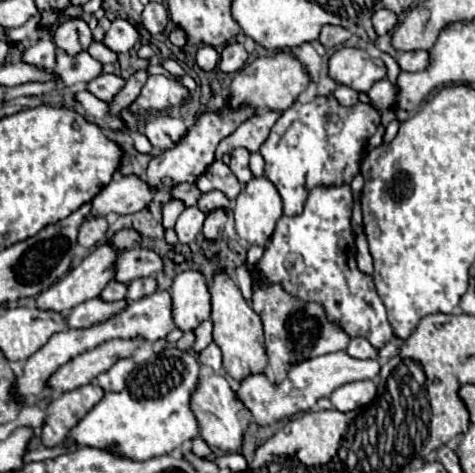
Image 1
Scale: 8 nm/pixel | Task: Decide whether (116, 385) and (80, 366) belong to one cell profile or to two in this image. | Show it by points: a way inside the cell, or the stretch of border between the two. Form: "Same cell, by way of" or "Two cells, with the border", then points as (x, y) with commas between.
Two cells, with the border (95, 380), (100, 374), (102, 374), (102, 372), (106, 372), (107, 369), (110, 369), (115, 364), (116, 360), (119, 360), (123, 357), (133, 357)

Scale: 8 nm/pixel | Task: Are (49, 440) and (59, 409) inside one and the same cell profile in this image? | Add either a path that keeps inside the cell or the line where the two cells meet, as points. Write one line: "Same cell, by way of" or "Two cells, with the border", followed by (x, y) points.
Same cell, by way of (58, 437)

